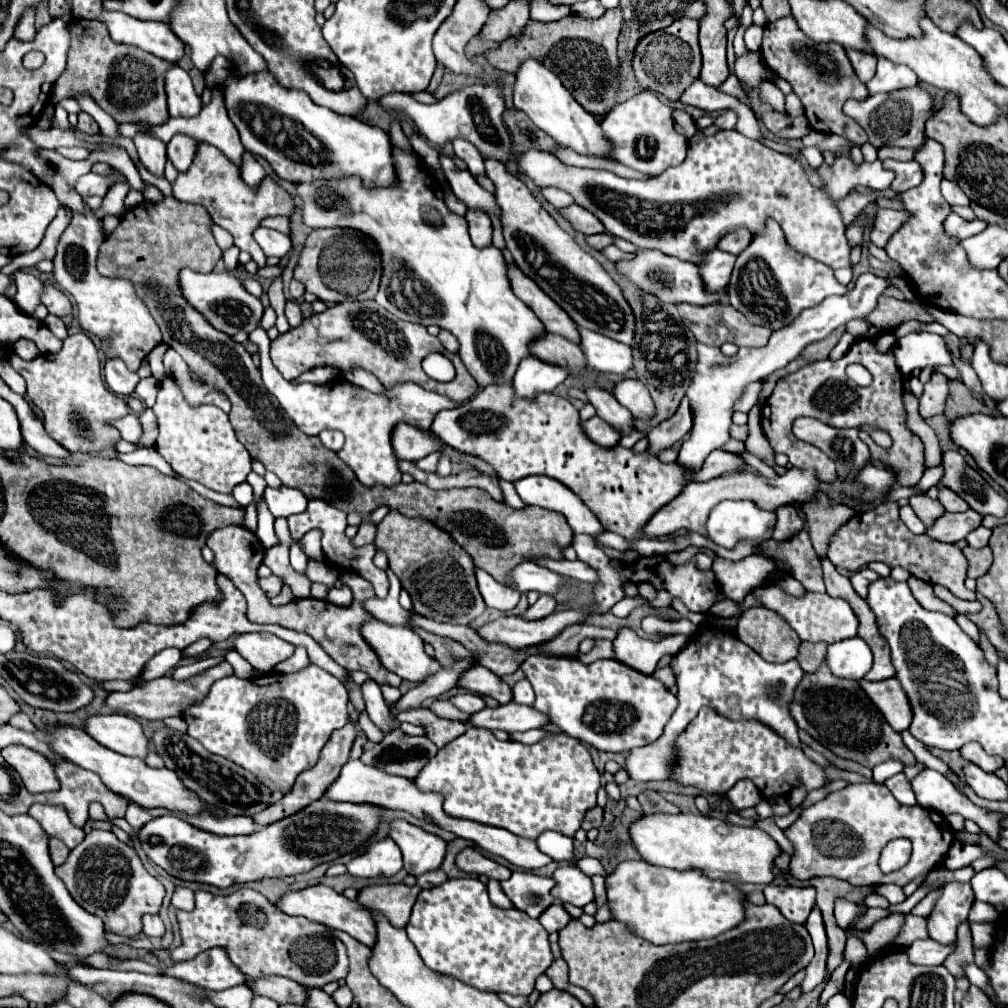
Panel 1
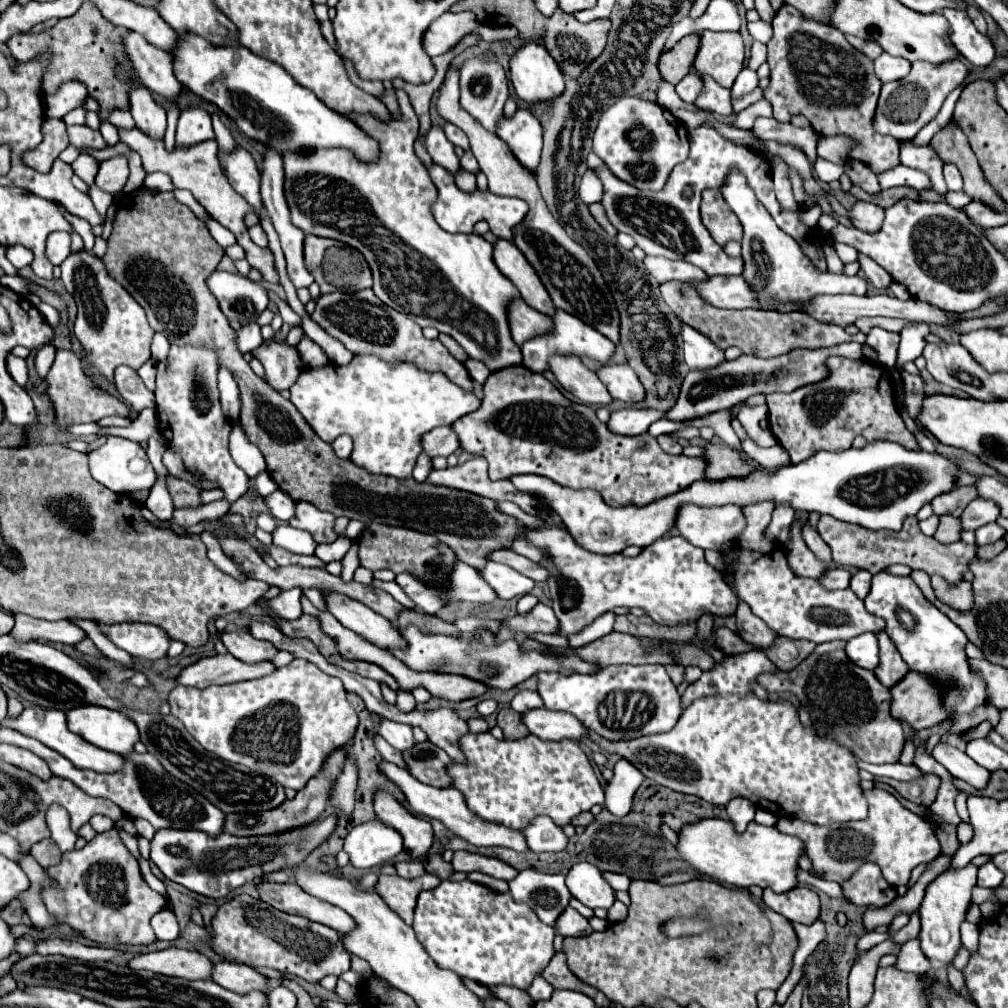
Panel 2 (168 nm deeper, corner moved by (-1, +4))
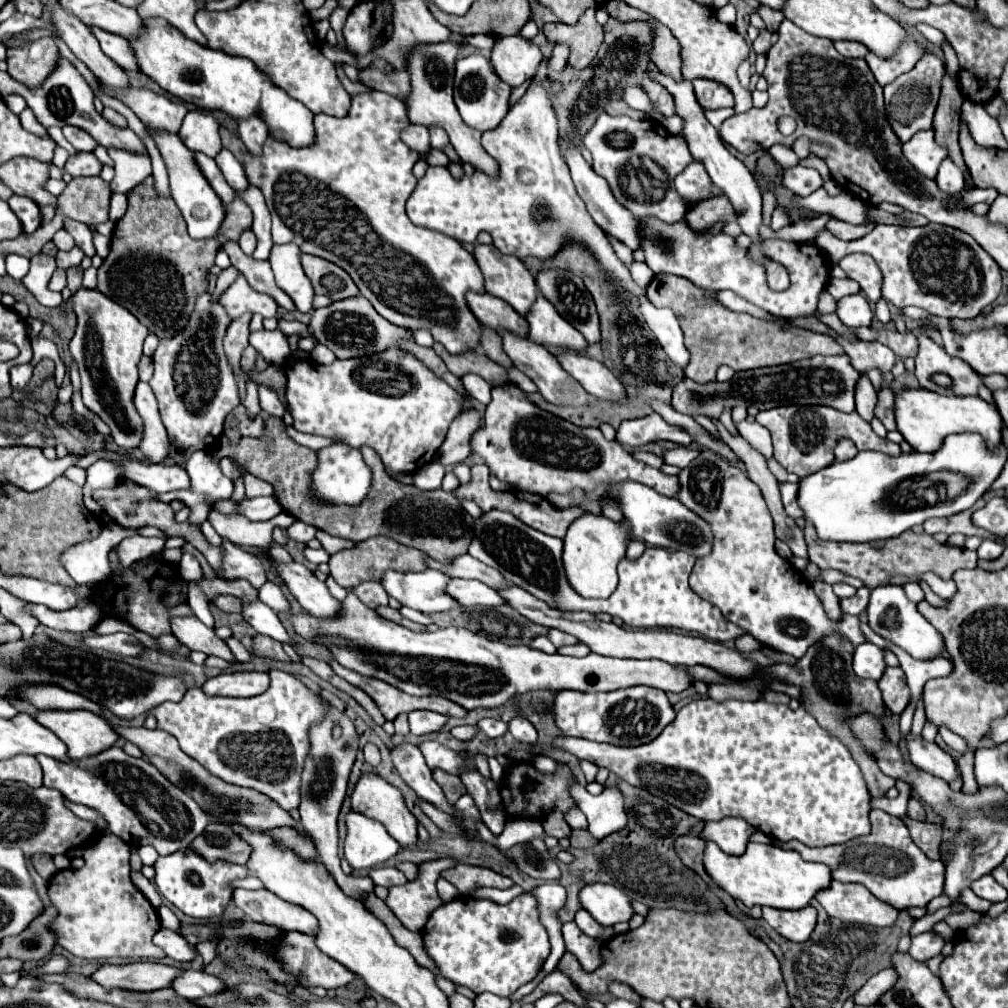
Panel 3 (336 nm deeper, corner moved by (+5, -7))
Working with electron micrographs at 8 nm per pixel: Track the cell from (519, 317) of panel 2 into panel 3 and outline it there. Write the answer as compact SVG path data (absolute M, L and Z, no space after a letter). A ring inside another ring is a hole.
M466 291L466 305L470 305L470 311L474 313L474 317L480 323L484 323L492 329L504 327L520 337L528 335L528 325L524 321L524 317L520 317L506 301L502 301L494 295Z

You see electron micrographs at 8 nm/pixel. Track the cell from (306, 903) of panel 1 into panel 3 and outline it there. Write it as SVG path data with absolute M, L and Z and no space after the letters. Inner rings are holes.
M236 889L234 901L246 913L246 917L256 923L266 923L284 931L300 931L308 935L314 935L314 929L318 927L310 911L294 903L288 903L266 889L260 891Z

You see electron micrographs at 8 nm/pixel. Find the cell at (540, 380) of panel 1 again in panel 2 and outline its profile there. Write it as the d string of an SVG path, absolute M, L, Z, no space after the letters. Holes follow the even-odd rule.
M556 310L556 316L554 316L554 332L552 334L546 334L546 336L536 336L536 338L524 342L524 346L522 346L524 362L522 364L530 372L534 372L534 374L542 374L542 372L548 370L548 360L554 354L560 354L560 356L576 356L580 360L588 358L588 360L604 366L614 356L614 350L616 350L616 344L612 340L604 338L604 334L600 334L592 326L586 326L578 318L574 318L572 314L564 314L562 310Z

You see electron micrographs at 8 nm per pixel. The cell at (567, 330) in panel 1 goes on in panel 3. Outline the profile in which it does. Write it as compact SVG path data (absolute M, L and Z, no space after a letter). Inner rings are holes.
M476 243L472 255L474 255L474 259L476 259L476 263L478 263L478 267L480 267L482 275L484 275L484 289L486 289L486 293L504 299L520 315L526 315L530 305L534 303L534 297L538 295L536 281L530 275L530 271L526 269L526 265L518 257L514 257L514 255L500 253L494 245L480 245L480 243Z

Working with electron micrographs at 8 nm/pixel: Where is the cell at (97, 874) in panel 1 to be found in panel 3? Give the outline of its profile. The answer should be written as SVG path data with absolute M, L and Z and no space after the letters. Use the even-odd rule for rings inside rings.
M102 835L92 847L84 851L84 867L82 869L66 869L58 871L50 879L48 895L52 905L58 909L58 917L54 919L54 933L58 937L58 945L82 959L110 959L110 957L132 957L132 959L162 959L166 953L152 943L154 933L160 929L160 919L150 901L134 887L130 881L130 845L126 845L120 837Z

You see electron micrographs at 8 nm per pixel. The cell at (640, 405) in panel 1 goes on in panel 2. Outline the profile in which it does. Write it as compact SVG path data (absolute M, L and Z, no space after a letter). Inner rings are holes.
M618 364L602 366L598 370L598 378L604 382L614 400L636 404L646 398L646 390L630 366L618 366Z

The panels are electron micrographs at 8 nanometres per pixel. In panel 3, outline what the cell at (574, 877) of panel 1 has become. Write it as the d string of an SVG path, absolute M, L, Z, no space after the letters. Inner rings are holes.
M592 883L580 891L582 907L604 927L630 921L634 915L630 897L614 885Z

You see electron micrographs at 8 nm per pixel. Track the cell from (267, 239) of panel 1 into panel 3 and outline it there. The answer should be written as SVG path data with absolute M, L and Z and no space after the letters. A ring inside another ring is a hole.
M246 229L244 233L242 233L242 237L240 237L240 247L242 247L242 251L246 253L246 255L252 255L252 249L256 247L256 237L252 235L252 231L250 229Z

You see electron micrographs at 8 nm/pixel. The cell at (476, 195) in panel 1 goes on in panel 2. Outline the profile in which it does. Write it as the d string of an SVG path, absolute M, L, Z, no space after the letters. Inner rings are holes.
M432 126L424 142L426 142L426 148L428 148L428 152L436 164L446 168L454 176L460 172L460 160L454 154L454 144L444 136L442 128Z

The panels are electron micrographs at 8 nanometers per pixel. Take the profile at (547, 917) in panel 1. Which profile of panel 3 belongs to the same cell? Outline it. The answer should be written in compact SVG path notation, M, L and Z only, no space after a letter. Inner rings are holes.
M574 921L562 925L562 935L566 941L566 951L576 955L576 959L580 961L584 971L592 973L598 967L602 967L602 955L600 955L602 943L600 941L582 933Z

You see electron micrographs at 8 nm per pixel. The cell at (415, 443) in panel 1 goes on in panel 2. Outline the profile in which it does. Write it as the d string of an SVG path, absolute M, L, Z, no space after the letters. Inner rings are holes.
M440 426L440 428L430 430L428 434L424 434L420 444L422 444L422 452L426 456L430 456L430 458L434 458L434 456L450 456L460 446L456 434L448 426Z

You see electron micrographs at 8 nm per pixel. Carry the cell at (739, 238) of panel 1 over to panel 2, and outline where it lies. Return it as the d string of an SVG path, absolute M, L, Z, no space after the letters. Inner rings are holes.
M704 190L702 192L702 222L710 230L712 238L726 246L732 240L742 240L742 224L736 214L732 214L720 190Z

